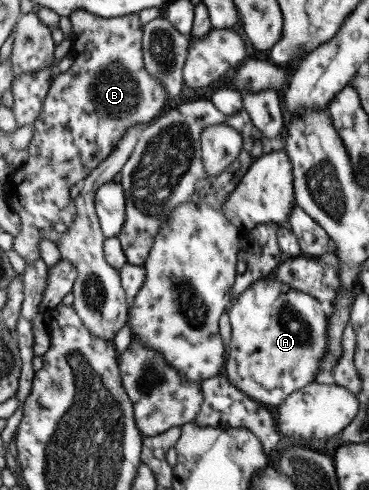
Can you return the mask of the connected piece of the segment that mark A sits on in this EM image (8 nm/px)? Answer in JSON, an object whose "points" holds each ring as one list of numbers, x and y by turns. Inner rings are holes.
{"points":[[272,275,252,282,229,304,227,316,230,324,229,354,224,362,222,374,251,400,267,408,277,406,288,394,314,381,319,361,325,355,328,334,327,311,312,296,293,290,289,285,275,280]]}

